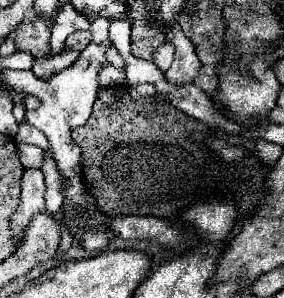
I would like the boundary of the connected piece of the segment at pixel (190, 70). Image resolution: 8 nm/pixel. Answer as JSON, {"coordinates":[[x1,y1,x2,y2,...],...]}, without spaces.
{"coordinates":[[175,24,173,28,167,30,167,40,175,44,175,60,173,60,171,68,165,72,167,82,171,82,175,86,191,84,201,70,201,60,195,54,193,42,183,34,179,24]]}

